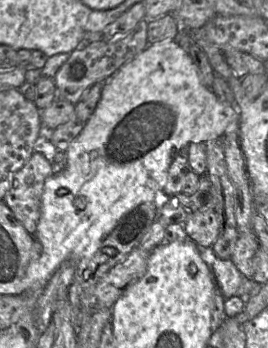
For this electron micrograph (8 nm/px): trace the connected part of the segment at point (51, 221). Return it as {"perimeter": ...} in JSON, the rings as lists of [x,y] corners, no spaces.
{"perimeter":[[[176,39],[149,44],[136,57],[119,68],[113,76],[104,82],[102,95],[94,112],[84,123],[80,134],[69,144],[65,152],[67,158],[65,168],[60,172],[52,174],[45,180],[44,191],[41,198],[41,215],[35,234],[33,235],[36,241],[35,256],[29,262],[25,278],[23,279],[23,288],[26,290],[24,295],[26,295],[27,298],[32,298],[35,305],[38,295],[63,262],[71,260],[77,263],[82,258],[92,257],[100,246],[103,238],[114,228],[125,213],[140,204],[158,202],[165,198],[163,189],[168,179],[169,167],[173,159],[181,151],[187,150],[190,144],[205,144],[217,137],[223,137],[227,128],[238,125],[239,120],[240,114],[234,104],[222,102],[210,88],[202,83],[192,57],[179,45]]]}

